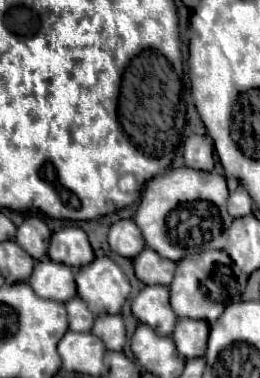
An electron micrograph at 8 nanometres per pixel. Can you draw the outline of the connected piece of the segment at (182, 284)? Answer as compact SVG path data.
M187 256L177 264L175 278L169 286L171 290L171 306L179 318L193 320L217 320L225 310L223 304L209 300L197 278L199 256Z

